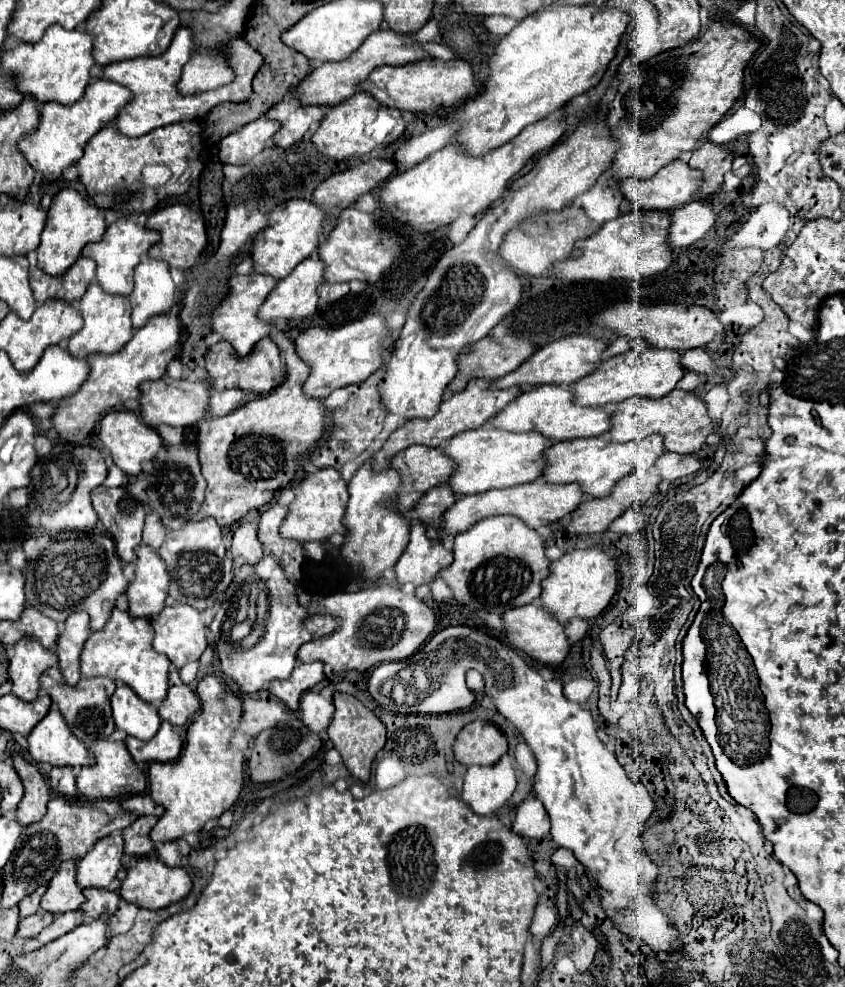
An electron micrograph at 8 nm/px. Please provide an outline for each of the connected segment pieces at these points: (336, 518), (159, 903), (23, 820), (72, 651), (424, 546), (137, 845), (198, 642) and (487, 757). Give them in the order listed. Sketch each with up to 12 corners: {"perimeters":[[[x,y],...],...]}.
{"perimeters":[[[338,470],[296,486],[282,536],[346,534],[348,486]],[[140,858],[120,896],[160,910],[192,890],[184,868]],[[20,754],[12,762],[26,788],[16,810],[22,826],[46,814],[50,788]],[[72,612],[58,638],[60,670],[80,680],[80,652],[92,634],[90,616]],[[412,522],[396,562],[400,584],[426,584],[452,562],[442,542]],[[138,816],[122,830],[124,852],[150,856],[156,816]],[[164,608],[154,622],[154,650],[178,670],[208,646],[200,612]],[[474,720],[458,734],[460,764],[496,764],[508,740],[490,722]]]}

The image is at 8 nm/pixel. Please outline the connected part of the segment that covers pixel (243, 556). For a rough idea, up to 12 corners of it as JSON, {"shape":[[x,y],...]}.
{"shape":[[240,522],[230,552],[234,566],[264,556],[254,522]]}

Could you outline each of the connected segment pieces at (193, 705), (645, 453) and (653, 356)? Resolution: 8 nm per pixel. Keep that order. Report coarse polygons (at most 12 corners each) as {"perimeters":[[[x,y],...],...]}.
{"perimeters":[[[170,672],[162,720],[182,726],[200,708],[198,696],[178,672]],[[658,434],[626,444],[600,436],[546,450],[542,476],[602,498],[662,452]],[[680,352],[608,358],[572,390],[578,404],[662,398],[684,376]]]}

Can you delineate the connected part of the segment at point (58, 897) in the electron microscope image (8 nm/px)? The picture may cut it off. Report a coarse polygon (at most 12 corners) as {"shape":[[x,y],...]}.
{"shape":[[76,858],[60,864],[40,908],[52,914],[84,902]]}

